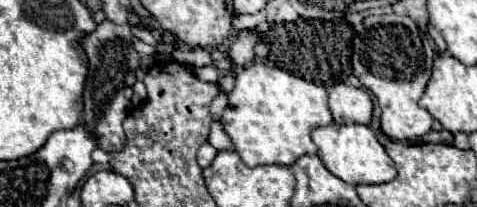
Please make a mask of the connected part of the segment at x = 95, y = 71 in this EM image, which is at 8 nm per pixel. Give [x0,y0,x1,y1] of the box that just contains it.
[79,19,141,151]

